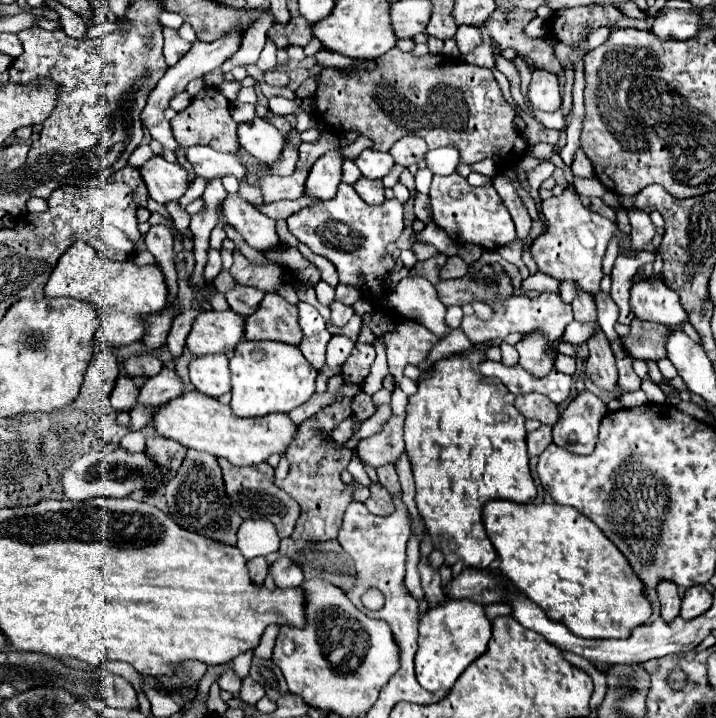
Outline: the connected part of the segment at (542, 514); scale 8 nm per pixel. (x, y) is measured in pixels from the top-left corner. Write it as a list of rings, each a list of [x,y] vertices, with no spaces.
[[[490,500],[484,504],[482,520],[488,532],[488,538],[498,554],[498,568],[502,576],[536,602],[548,618],[558,620],[570,628],[576,636],[582,638],[626,638],[632,628],[644,624],[652,606],[646,598],[644,586],[630,568],[624,554],[602,534],[602,530],[580,514],[572,506],[560,504],[516,504],[510,500]]]

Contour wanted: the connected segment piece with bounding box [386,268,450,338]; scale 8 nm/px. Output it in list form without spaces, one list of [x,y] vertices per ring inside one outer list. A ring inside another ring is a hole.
[[[410,268],[408,276],[402,278],[398,286],[388,294],[386,304],[390,310],[394,308],[398,316],[424,324],[438,338],[450,332],[448,324],[444,322],[446,306],[440,304],[436,288],[426,278],[418,276],[414,268]]]

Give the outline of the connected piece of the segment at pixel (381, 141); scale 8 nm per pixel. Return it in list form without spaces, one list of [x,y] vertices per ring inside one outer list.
[[[392,48],[378,58],[378,68],[372,72],[354,70],[354,76],[346,78],[334,68],[324,68],[318,78],[316,100],[316,118],[328,124],[330,130],[356,130],[372,138],[374,148],[382,152],[388,152],[396,140],[414,134],[424,138],[428,148],[454,146],[460,152],[460,160],[464,164],[474,164],[492,158],[498,170],[508,170],[518,164],[528,150],[524,134],[514,128],[514,108],[504,100],[500,86],[492,76],[492,70],[466,64],[460,58],[432,54],[412,56],[410,52],[400,52],[398,48]]]

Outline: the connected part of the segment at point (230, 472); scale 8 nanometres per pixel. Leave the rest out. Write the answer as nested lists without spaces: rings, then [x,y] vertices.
[[[224,458],[218,460],[218,464],[224,472],[224,488],[228,492],[228,500],[232,508],[236,508],[240,518],[242,520],[268,520],[276,526],[280,538],[288,538],[294,530],[300,508],[284,490],[280,490],[274,484],[274,468],[268,462],[262,462],[256,466],[232,466]]]

